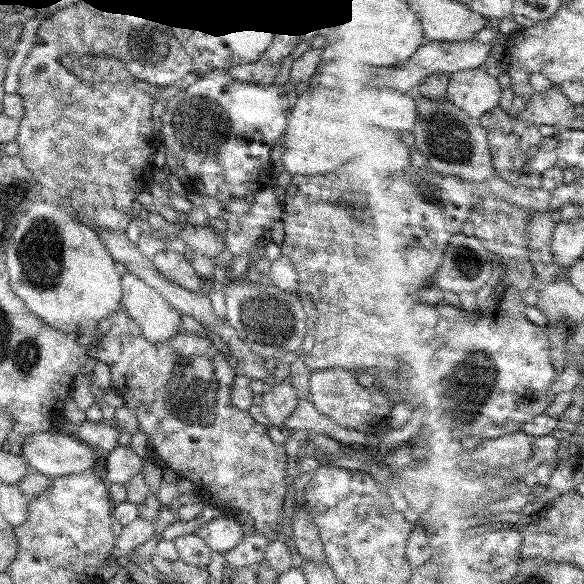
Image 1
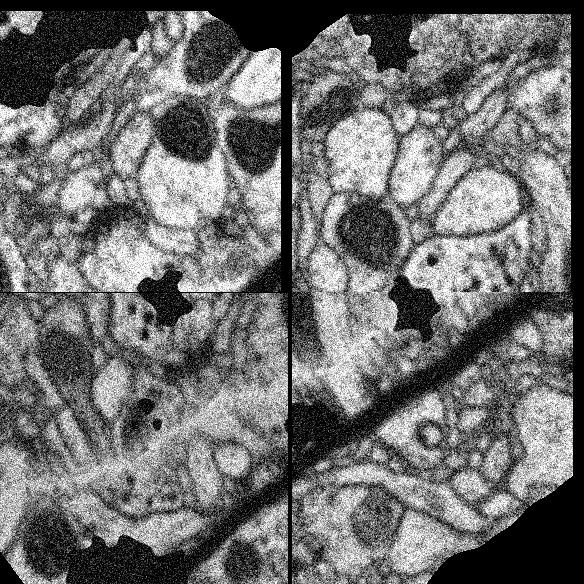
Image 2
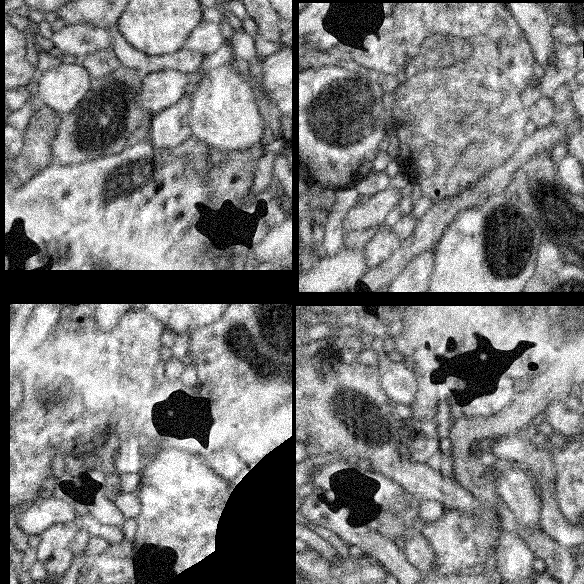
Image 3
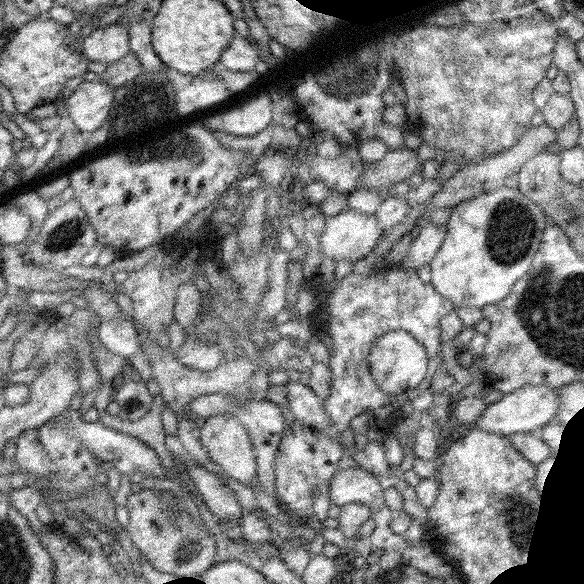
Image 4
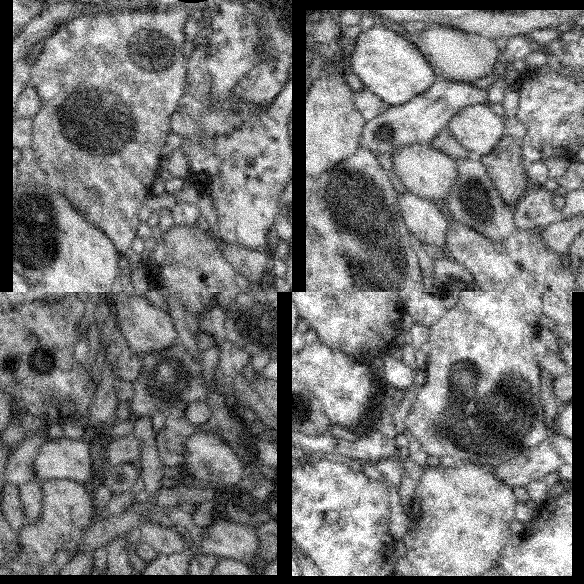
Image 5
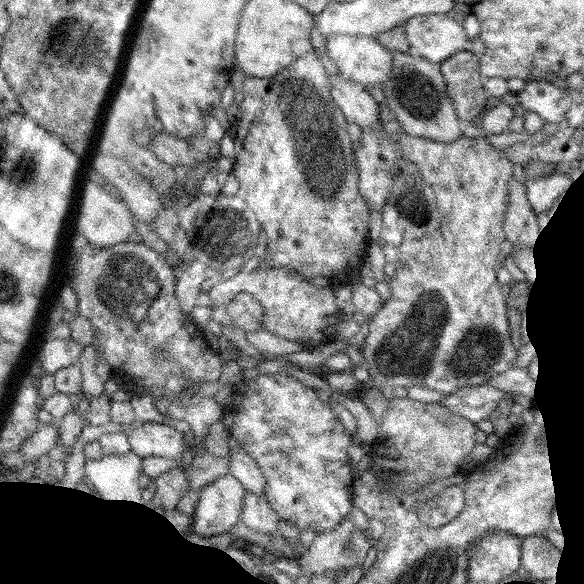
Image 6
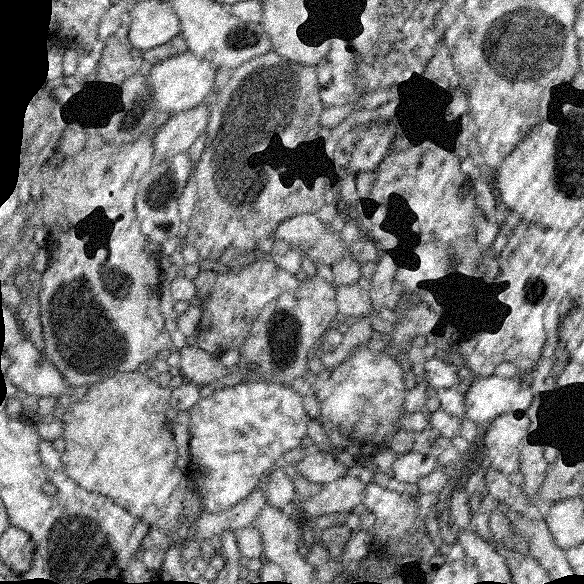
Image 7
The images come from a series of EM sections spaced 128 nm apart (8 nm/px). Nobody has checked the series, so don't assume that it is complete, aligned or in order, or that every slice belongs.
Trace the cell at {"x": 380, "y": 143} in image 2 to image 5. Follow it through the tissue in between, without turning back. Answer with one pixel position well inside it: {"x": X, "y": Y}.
{"x": 391, "y": 67}

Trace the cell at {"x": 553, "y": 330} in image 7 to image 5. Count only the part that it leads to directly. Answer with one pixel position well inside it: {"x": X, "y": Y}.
{"x": 19, "y": 468}

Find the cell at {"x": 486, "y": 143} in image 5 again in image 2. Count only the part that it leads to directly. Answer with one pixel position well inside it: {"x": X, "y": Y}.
{"x": 327, "y": 271}

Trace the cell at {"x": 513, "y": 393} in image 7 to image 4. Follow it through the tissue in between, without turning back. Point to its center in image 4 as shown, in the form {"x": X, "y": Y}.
{"x": 522, "y": 412}

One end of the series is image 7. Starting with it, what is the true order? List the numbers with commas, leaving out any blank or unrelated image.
7, 5, 6, 1, 3, 4, 2

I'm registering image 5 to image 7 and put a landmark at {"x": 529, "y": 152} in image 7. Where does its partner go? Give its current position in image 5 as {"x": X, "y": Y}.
{"x": 90, "y": 227}

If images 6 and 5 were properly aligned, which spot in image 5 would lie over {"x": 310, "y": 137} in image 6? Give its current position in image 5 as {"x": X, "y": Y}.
{"x": 362, "y": 240}

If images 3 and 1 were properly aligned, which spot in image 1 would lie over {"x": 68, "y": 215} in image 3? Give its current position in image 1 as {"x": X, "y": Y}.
{"x": 470, "y": 217}

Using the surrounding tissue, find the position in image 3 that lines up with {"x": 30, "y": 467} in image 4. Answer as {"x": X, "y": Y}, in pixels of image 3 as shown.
{"x": 316, "y": 513}

